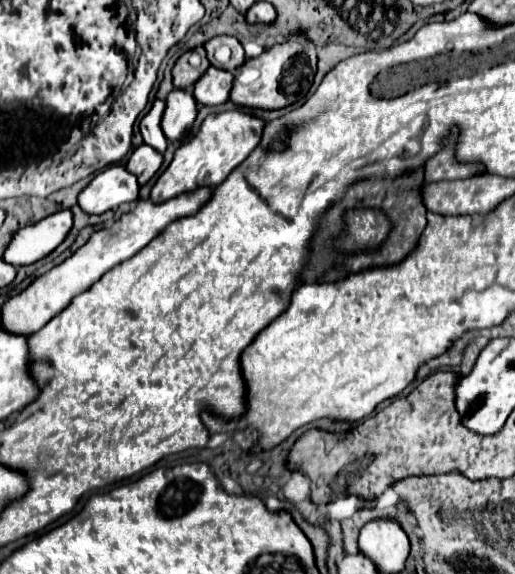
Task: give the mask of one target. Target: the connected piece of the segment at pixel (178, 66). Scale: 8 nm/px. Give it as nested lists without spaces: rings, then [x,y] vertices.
[[[193,50],[181,54],[181,56],[177,58],[175,66],[173,66],[173,86],[175,86],[175,88],[181,88],[181,90],[187,88],[187,90],[191,90],[193,84],[201,78],[201,74],[209,68],[209,60],[205,58],[203,52],[201,52],[201,66],[197,66],[197,68],[191,66],[191,64],[189,64],[191,52],[193,52]]]

